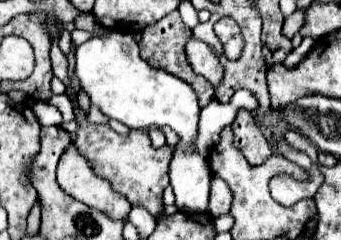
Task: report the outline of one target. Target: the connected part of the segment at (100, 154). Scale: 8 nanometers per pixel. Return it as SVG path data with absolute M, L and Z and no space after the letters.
M87 119L79 123L79 129L73 137L77 151L89 161L95 175L107 179L115 193L129 199L131 205L147 209L155 219L165 215L163 207L163 189L169 185L169 163L175 153L175 147L163 145L155 149L149 141L147 131L131 131L127 137L115 133L109 125L89 123Z

